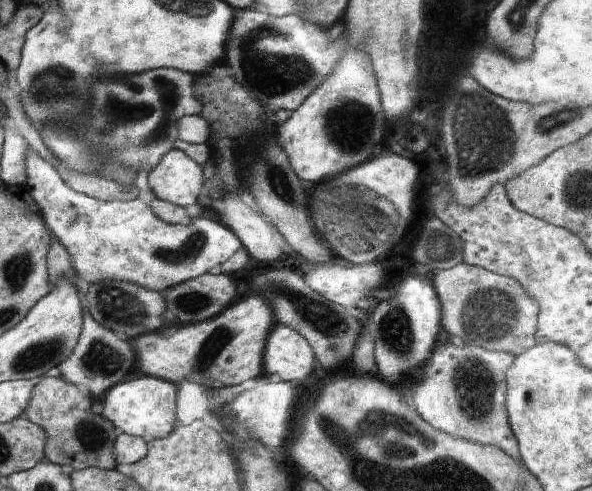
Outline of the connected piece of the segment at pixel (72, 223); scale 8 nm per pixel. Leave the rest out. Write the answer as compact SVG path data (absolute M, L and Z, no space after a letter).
M31 149L26 162L26 173L26 184L31 187L31 196L43 222L51 236L68 252L76 275L76 285L81 291L87 289L87 283L99 279L121 279L158 293L167 292L171 287L209 273L211 268L219 268L242 247L235 233L224 227L219 219L215 219L214 214L193 218L189 224L167 224L160 221L148 205L138 198L105 202L75 192L59 179L47 161L39 158Z

